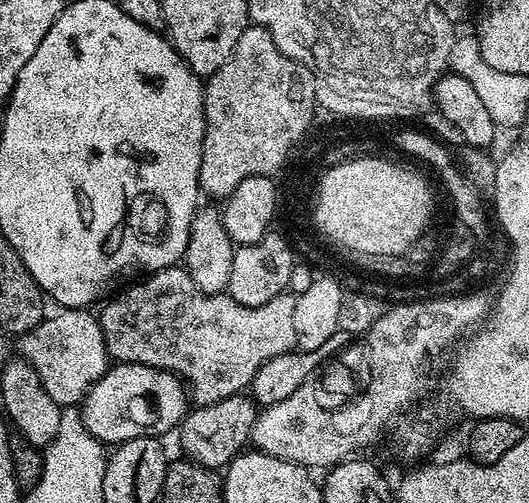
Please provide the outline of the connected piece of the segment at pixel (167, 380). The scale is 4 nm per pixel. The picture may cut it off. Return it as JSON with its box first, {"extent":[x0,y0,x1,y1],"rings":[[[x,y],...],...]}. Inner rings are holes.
{"extent":[78,363,190,445],"rings":[[[116,363],[87,391],[78,410],[97,441],[119,445],[138,437],[164,437],[167,431],[175,432],[190,410],[190,395],[184,380],[172,371],[141,363]]]}

